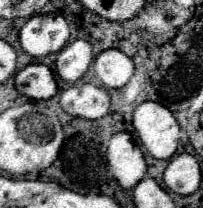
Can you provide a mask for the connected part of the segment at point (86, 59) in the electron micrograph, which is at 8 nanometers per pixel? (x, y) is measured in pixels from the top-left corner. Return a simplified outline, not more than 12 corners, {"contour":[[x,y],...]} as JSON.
{"contour":[[86,39],[68,43],[56,57],[56,73],[78,81],[94,59]]}

